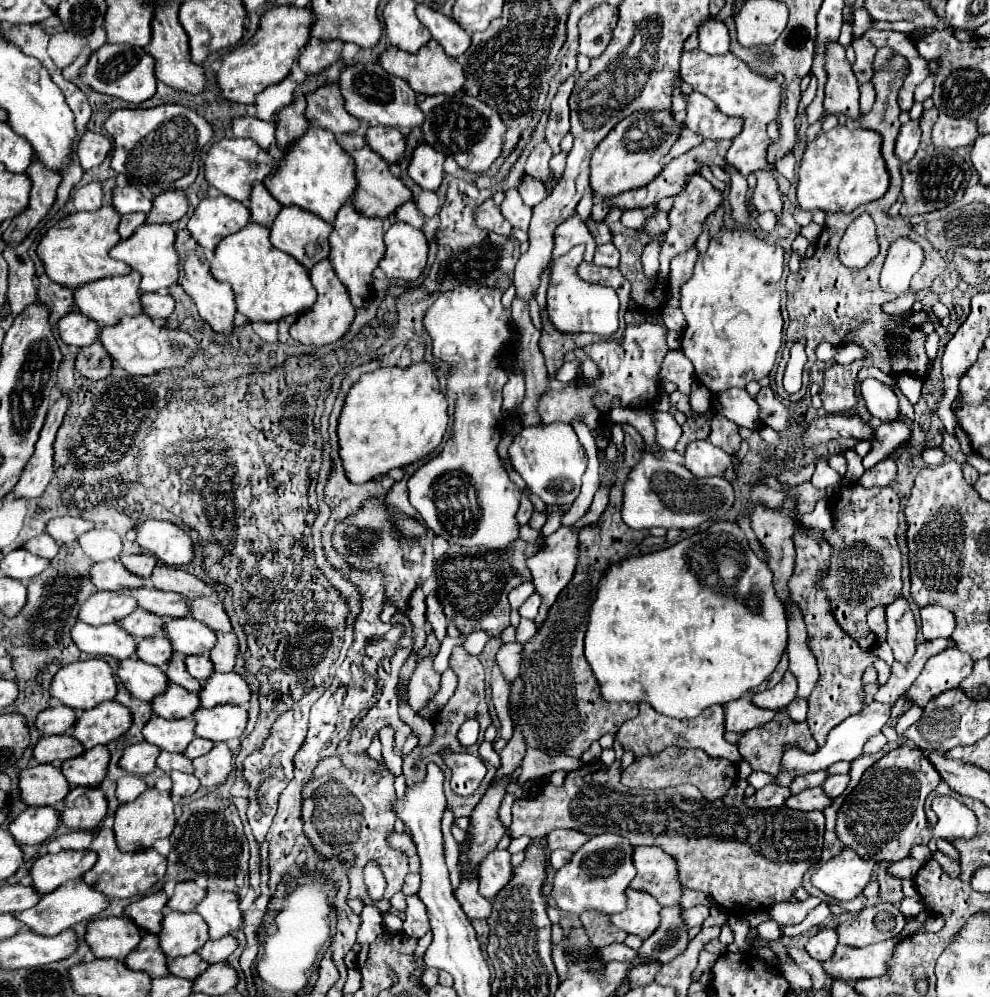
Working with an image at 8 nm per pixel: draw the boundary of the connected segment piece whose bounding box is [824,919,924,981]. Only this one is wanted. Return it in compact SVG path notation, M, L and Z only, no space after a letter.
M912 919L902 929L902 935L898 935L898 937L894 937L890 941L882 941L882 943L876 943L876 945L870 945L870 947L862 947L862 949L838 945L834 957L824 963L824 969L834 979L856 981L856 979L862 979L862 977L882 977L890 969L888 963L894 957L896 945L902 939L914 935L922 927L924 927L922 921Z

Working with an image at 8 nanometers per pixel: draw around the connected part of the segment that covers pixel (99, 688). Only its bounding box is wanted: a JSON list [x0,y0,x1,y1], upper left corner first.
[50,659,116,711]

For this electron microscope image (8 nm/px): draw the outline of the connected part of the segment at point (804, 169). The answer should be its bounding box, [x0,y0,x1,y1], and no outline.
[796,125,890,213]

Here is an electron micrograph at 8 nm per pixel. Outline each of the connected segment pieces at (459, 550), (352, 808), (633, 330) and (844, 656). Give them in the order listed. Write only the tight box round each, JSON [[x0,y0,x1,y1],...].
[[436,539,538,637],[302,753,408,913],[538,321,668,437],[790,529,876,747]]

